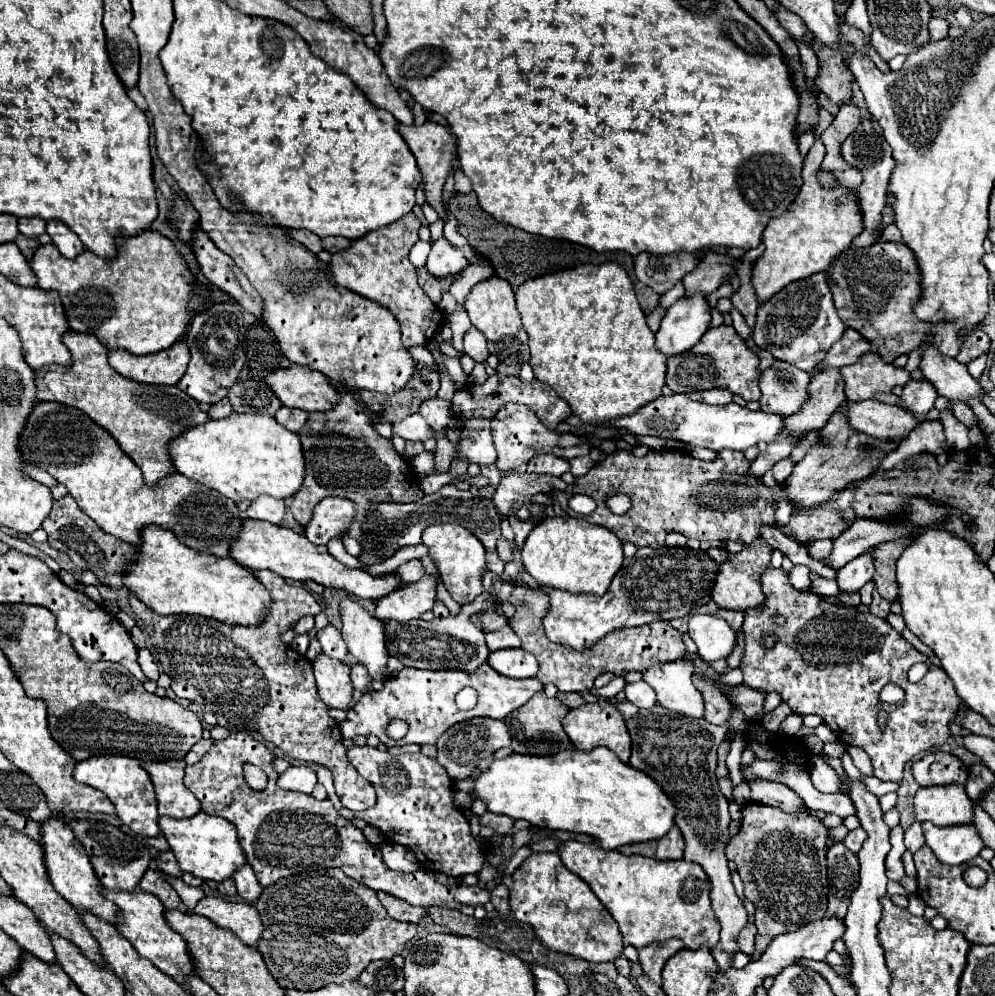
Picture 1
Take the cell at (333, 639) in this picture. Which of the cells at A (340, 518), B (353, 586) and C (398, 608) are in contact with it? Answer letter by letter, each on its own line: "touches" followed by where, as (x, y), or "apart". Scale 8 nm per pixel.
A: apart
B: apart
C: apart

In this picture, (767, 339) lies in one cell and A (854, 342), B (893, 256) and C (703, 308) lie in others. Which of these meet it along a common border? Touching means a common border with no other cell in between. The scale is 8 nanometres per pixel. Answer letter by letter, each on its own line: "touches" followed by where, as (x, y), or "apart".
A: touches (829, 348)
B: touches (833, 301)
C: apart

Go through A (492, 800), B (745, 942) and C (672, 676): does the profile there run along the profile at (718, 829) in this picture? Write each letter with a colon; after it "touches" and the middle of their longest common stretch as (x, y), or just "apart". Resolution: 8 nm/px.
A: touches (658, 786)
B: touches (738, 933)
C: touches (678, 712)

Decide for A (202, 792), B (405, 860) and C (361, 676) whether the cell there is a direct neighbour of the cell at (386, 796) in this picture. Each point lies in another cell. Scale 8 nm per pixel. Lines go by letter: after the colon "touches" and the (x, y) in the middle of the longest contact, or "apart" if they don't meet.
A: touches (338, 812)
B: touches (406, 848)
C: apart

